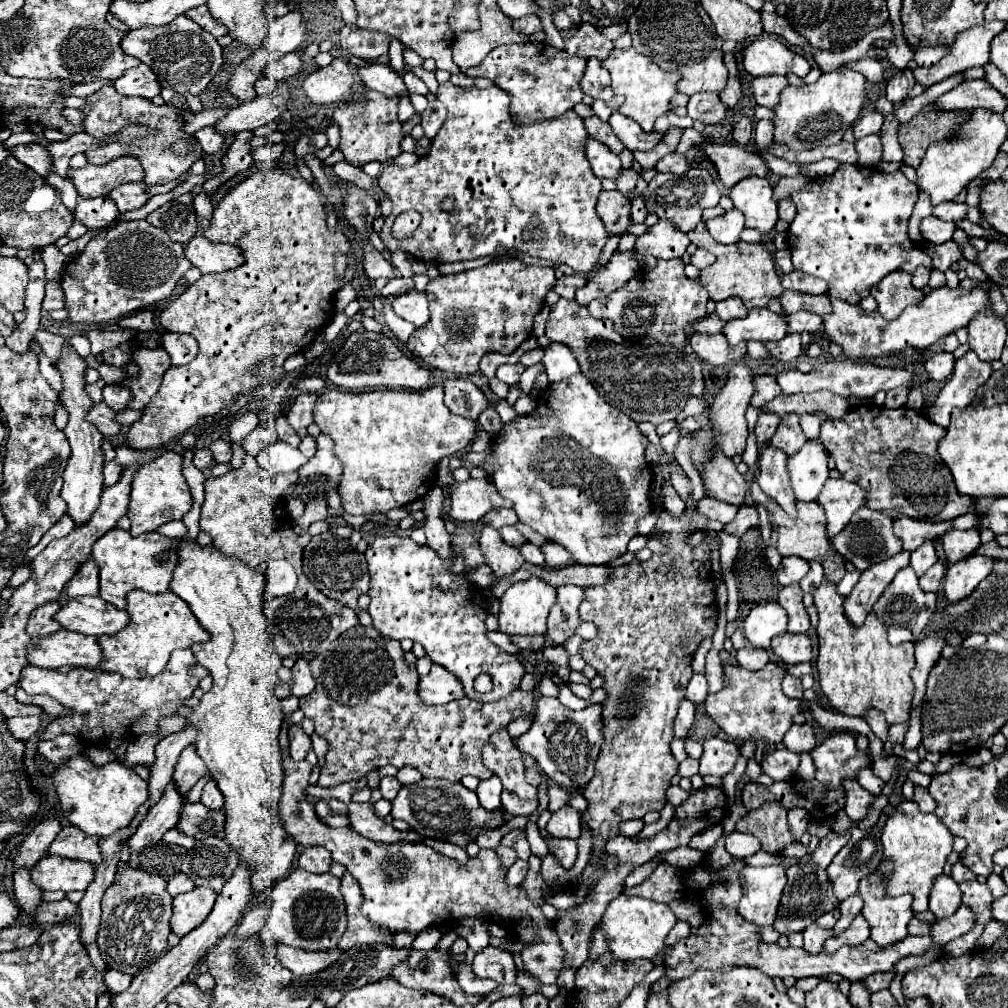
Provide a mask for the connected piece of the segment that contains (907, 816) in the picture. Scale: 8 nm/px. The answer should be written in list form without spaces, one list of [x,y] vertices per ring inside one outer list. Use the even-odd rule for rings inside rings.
[[[902,801],[894,815],[886,821],[882,831],[884,855],[894,861],[892,873],[892,895],[910,893],[914,897],[914,911],[928,911],[928,895],[934,885],[934,879],[942,875],[942,867],[946,865],[948,855],[952,853],[954,835],[940,821],[936,813],[922,813],[914,801]]]

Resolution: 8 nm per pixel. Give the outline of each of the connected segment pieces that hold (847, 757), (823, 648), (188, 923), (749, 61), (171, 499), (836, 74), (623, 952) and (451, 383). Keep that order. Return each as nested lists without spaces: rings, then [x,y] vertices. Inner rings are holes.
[[[832,733],[820,747],[810,751],[814,765],[816,765],[816,775],[812,781],[796,779],[794,783],[788,781],[776,781],[772,785],[758,785],[758,783],[748,783],[742,791],[742,803],[746,809],[760,807],[764,799],[780,799],[784,807],[804,807],[810,811],[812,819],[824,819],[836,815],[836,811],[842,809],[846,801],[844,787],[840,785],[844,779],[856,779],[860,769],[870,767],[870,755],[866,751],[860,751],[856,747],[856,739],[850,733]]]
[[[822,579],[822,585],[814,591],[814,607],[818,609],[820,623],[816,627],[820,639],[820,655],[816,659],[820,683],[824,695],[830,703],[846,715],[864,715],[866,709],[876,707],[886,715],[886,721],[904,723],[908,719],[910,701],[914,695],[912,669],[914,661],[914,643],[906,641],[900,645],[888,643],[886,625],[870,611],[864,625],[856,627],[844,613],[846,597],[836,591],[836,583]]]
[[[196,887],[188,893],[174,897],[174,911],[170,917],[172,933],[184,937],[194,927],[198,927],[210,913],[216,901],[216,891],[210,887]]]
[[[760,37],[752,41],[744,51],[744,67],[752,77],[760,75],[788,75],[796,73],[798,77],[806,77],[812,69],[808,59],[794,53],[778,39]]]
[[[164,451],[150,463],[146,463],[136,477],[132,479],[132,491],[130,491],[130,505],[128,505],[128,517],[132,521],[130,533],[142,535],[156,531],[158,525],[168,523],[172,519],[182,519],[192,509],[192,493],[190,487],[182,475],[182,461],[184,455],[178,451]]]
[[[840,67],[830,73],[822,73],[820,79],[812,85],[794,87],[788,85],[780,95],[780,105],[774,109],[776,119],[774,123],[774,141],[786,143],[794,151],[804,151],[818,147],[820,143],[832,145],[840,143],[846,129],[858,119],[862,105],[866,103],[868,95],[868,81],[862,73]]]
[[[618,895],[602,915],[598,927],[606,931],[610,951],[620,961],[634,961],[634,959],[656,959],[660,953],[666,951],[664,939],[670,933],[670,929],[678,923],[676,915],[670,911],[668,905],[656,903],[652,899],[642,897],[630,897],[630,895]]]
[[[452,377],[444,381],[444,403],[452,413],[472,421],[476,421],[478,415],[488,407],[484,391],[468,377]]]

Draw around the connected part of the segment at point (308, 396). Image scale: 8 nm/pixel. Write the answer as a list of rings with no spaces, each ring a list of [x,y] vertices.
[[[300,393],[294,401],[294,405],[290,407],[288,411],[288,423],[298,431],[302,427],[308,427],[314,423],[314,415],[312,415],[312,409],[316,405],[316,399],[318,395],[316,393]]]

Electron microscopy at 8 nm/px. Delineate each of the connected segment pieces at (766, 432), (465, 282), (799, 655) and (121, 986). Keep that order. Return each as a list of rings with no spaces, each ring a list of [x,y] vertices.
[[[762,411],[756,423],[756,435],[758,435],[758,443],[766,443],[770,441],[770,437],[774,435],[776,427],[780,423],[780,415],[772,413],[772,411]]]
[[[518,260],[436,277],[426,287],[432,313],[430,323],[416,329],[406,345],[430,367],[460,375],[476,373],[480,355],[490,351],[508,355],[530,337],[534,315],[544,307],[544,297],[554,283],[554,269],[528,267]]]
[[[784,633],[772,639],[772,651],[776,657],[784,663],[796,665],[796,663],[808,663],[812,659],[812,645],[806,635],[792,635]]]
[[[106,969],[106,973],[104,973],[104,983],[114,995],[122,993],[130,985],[130,981],[132,981],[132,975],[126,975],[126,973],[120,973],[114,969]]]

